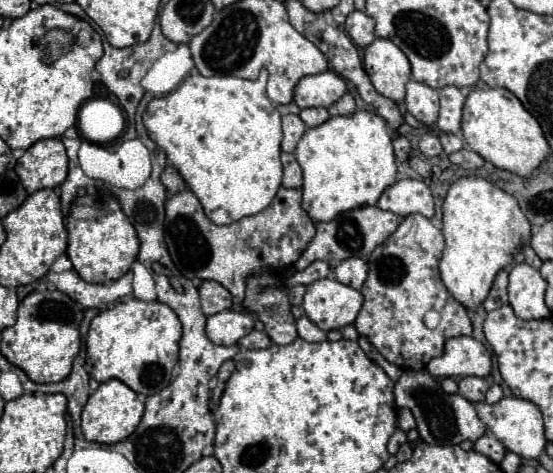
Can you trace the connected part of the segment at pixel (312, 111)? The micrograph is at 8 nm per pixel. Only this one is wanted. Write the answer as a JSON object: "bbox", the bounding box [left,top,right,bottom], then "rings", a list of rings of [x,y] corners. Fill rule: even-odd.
{"bbox":[299,107,329,127],"rings":[[[309,107],[309,109],[301,109],[299,117],[307,127],[317,127],[329,119],[329,113],[325,107]]]}

